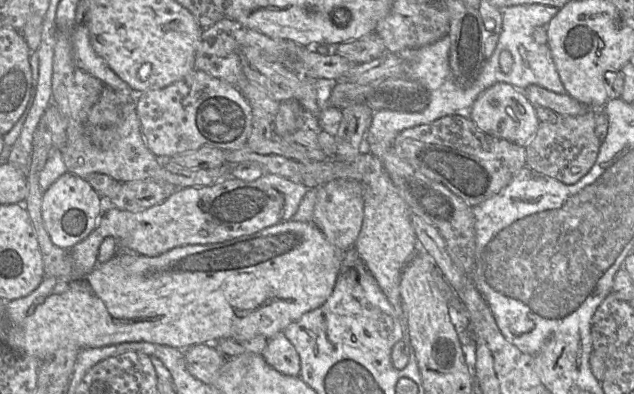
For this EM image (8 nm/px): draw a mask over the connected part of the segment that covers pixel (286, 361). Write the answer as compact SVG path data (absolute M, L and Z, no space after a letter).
M281 331L268 340L262 353L268 365L287 376L300 375L300 357L293 344Z

